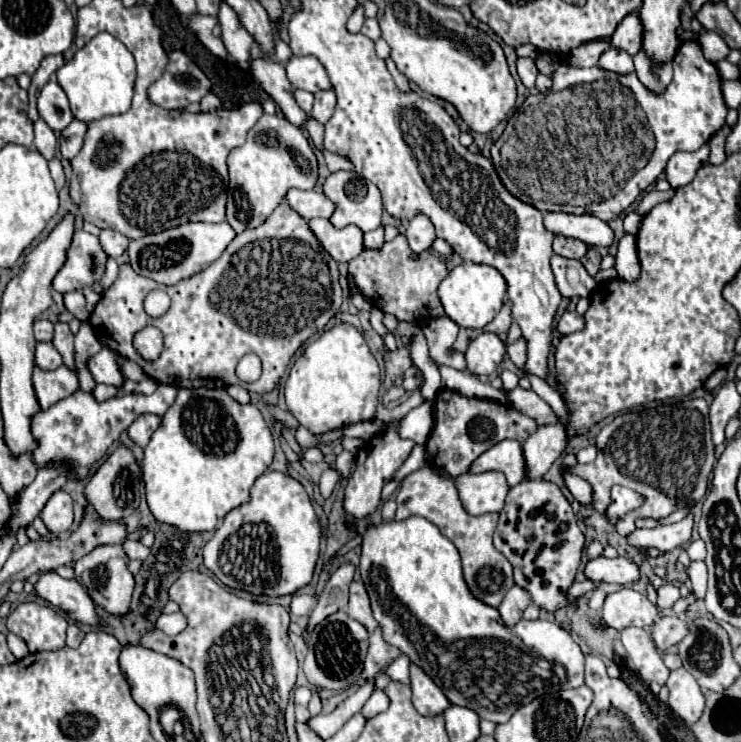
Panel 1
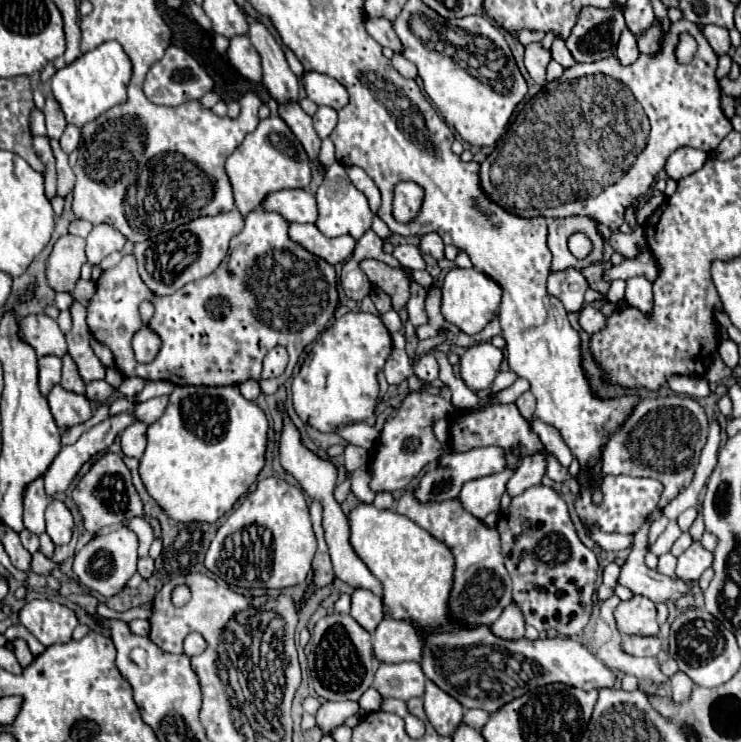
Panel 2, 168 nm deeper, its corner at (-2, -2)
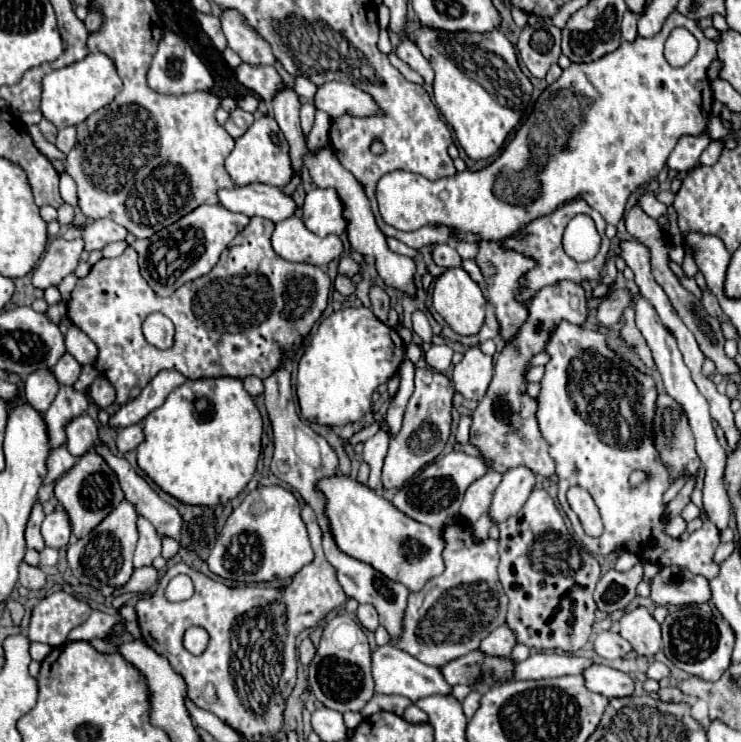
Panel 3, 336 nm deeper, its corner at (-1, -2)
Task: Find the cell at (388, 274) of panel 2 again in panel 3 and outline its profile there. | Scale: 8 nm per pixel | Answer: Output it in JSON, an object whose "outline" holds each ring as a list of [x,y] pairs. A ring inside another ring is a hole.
{"outline":[[[342,257],[342,259],[340,259],[340,265],[338,265],[338,273],[340,273],[340,275],[354,277],[354,275],[362,273],[362,265],[356,263],[352,257]]]}

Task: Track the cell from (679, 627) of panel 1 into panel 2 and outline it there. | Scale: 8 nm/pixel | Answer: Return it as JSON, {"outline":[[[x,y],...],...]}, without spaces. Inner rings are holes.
{"outline":[[[625,637],[621,641],[621,649],[629,655],[635,657],[647,657],[647,655],[657,655],[661,651],[661,639],[659,637]]]}

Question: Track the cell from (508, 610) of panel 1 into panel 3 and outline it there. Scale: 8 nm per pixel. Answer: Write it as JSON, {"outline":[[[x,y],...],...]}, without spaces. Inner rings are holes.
{"outline":[[[508,625],[496,627],[486,639],[480,643],[480,651],[486,655],[510,655],[516,645],[516,635],[512,635],[512,629]]]}

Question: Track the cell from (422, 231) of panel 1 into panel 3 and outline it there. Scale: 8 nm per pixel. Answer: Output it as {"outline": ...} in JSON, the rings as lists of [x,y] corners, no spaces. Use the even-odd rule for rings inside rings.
{"outline":[[[434,245],[432,247],[432,259],[436,265],[440,267],[460,267],[460,255],[456,253],[456,249],[452,245]]]}

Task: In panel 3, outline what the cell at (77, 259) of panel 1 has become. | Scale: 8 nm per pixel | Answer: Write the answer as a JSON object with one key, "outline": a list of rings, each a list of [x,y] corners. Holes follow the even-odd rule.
{"outline":[[[54,239],[44,251],[38,267],[32,273],[32,285],[38,289],[48,289],[52,285],[60,285],[60,281],[74,273],[80,261],[80,253],[84,251],[82,239]]]}

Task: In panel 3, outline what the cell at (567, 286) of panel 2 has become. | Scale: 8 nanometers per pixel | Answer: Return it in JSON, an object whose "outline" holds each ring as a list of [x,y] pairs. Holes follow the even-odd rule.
{"outline":[[[560,281],[552,287],[540,289],[532,303],[528,321],[522,325],[516,339],[506,343],[500,357],[494,365],[494,377],[488,387],[488,397],[484,397],[472,413],[472,427],[470,427],[470,445],[474,445],[484,457],[492,459],[492,469],[498,473],[506,473],[512,467],[526,465],[536,475],[550,477],[554,475],[554,459],[548,453],[548,443],[540,435],[536,423],[536,399],[526,395],[524,371],[526,363],[534,353],[540,353],[550,339],[554,327],[566,319],[574,325],[582,325],[588,317],[586,309],[586,293],[580,283]]]}

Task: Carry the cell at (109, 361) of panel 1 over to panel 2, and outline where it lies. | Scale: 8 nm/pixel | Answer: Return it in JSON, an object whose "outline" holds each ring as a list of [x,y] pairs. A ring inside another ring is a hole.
{"outline":[[[73,299],[69,311],[71,311],[71,317],[73,317],[73,329],[65,337],[67,337],[67,345],[69,345],[69,355],[77,365],[79,377],[85,383],[91,383],[95,379],[103,379],[105,367],[101,365],[101,361],[95,357],[93,349],[89,347],[91,333],[89,333],[87,323],[85,323],[87,309],[77,299]]]}

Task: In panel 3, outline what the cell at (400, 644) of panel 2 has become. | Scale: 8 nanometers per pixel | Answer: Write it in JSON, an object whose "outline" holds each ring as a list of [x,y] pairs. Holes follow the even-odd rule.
{"outline":[[[454,517],[442,531],[444,537],[444,563],[446,569],[442,575],[430,579],[422,591],[412,593],[408,597],[408,607],[404,611],[404,631],[394,645],[412,657],[420,659],[426,665],[442,667],[444,663],[462,657],[474,649],[478,649],[480,641],[490,635],[496,627],[506,621],[506,605],[508,597],[504,595],[504,587],[498,579],[498,541],[484,539],[478,541],[472,533],[470,523],[464,517]]]}

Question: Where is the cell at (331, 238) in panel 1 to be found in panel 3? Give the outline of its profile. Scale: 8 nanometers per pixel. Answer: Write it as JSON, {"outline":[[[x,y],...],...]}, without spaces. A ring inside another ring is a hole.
{"outline":[[[288,217],[276,225],[272,247],[288,261],[302,261],[318,267],[326,267],[332,259],[338,259],[344,249],[338,235],[318,237],[306,229],[300,217]]]}

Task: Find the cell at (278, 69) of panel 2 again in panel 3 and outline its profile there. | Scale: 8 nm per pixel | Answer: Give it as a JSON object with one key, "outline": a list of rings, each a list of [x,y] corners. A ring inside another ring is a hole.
{"outline":[[[284,83],[284,87],[274,95],[272,99],[272,111],[274,111],[274,119],[278,121],[282,133],[286,135],[286,141],[290,145],[290,157],[292,157],[292,167],[296,171],[294,179],[288,183],[288,187],[284,187],[284,193],[292,193],[298,185],[298,175],[300,175],[300,167],[302,167],[302,155],[306,151],[306,139],[304,133],[300,131],[300,99],[296,95],[296,91],[292,89],[292,85]]]}

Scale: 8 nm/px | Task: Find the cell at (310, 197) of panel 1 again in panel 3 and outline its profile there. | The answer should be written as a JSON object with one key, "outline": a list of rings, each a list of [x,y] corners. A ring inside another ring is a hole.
{"outline":[[[264,183],[222,189],[218,191],[218,197],[220,197],[220,205],[234,213],[244,213],[248,217],[258,215],[274,223],[292,217],[298,209],[292,195],[284,195],[280,187],[272,187]]]}

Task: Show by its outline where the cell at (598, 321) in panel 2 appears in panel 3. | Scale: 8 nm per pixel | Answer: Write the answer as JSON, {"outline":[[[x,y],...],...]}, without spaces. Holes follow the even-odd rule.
{"outline":[[[616,289],[616,291],[612,291],[606,299],[602,299],[602,303],[596,307],[596,319],[598,319],[598,323],[600,325],[604,325],[604,327],[612,327],[612,325],[616,325],[618,321],[620,321],[620,317],[622,317],[622,309],[626,307],[626,305],[630,305],[630,295],[628,295],[628,291],[624,291],[624,289]]]}

